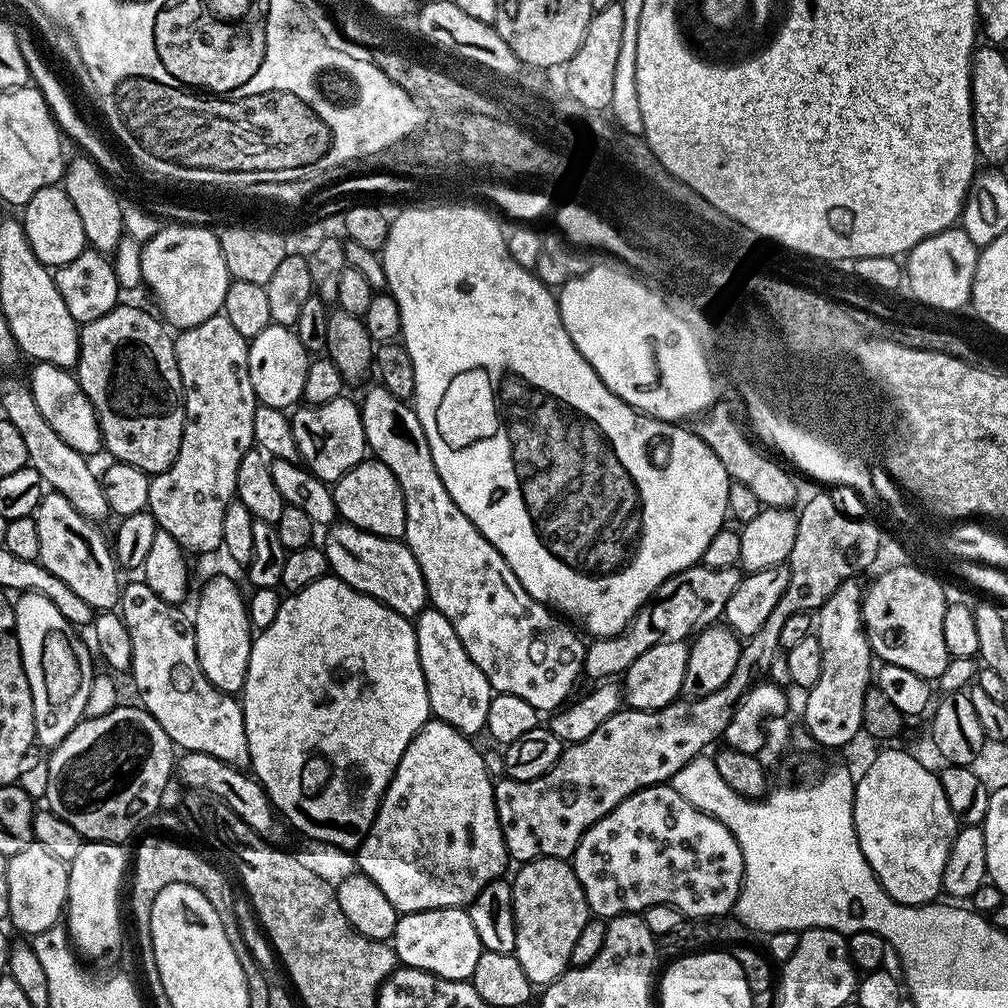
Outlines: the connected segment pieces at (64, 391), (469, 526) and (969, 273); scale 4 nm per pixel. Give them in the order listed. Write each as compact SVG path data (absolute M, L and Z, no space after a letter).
M36 362L31 367L32 397L34 402L38 402L38 410L42 410L42 418L46 418L46 422L50 422L54 434L58 434L58 438L62 438L62 442L66 442L66 446L78 450L83 456L95 457L95 452L99 453L102 448L100 423L90 398L86 398L86 394L77 382L75 375L69 369L59 368L53 364Z
M373 382L365 390L364 400L361 399L359 405L367 451L383 462L392 471L394 478L398 478L398 486L402 490L406 506L406 526L402 540L408 545L422 570L431 607L446 614L466 654L474 662L474 666L478 666L478 670L486 674L493 693L514 694L514 698L530 702L530 706L534 706L541 714L557 711L573 695L571 692L576 679L581 679L585 641L580 641L559 615L539 604L526 591L522 582L518 582L514 570L510 570L506 558L502 558L499 550L478 531L474 522L470 522L470 518L466 518L466 514L458 510L442 478L438 478L438 470L430 454L430 442L426 442L426 434L422 430L422 422L415 407L390 394L390 390L386 390L379 382Z
M953 226L942 230L922 242L918 242L918 246L914 246L906 253L906 288L908 284L913 298L928 308L937 308L940 312L956 312L959 308L967 309L972 299L977 255L978 245L972 241L970 234L964 232L963 227Z

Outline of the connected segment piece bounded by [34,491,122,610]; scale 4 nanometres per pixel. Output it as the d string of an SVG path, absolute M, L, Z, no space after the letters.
M49 491L35 513L38 526L38 550L40 563L50 574L54 574L82 602L89 604L93 610L112 610L117 607L120 599L122 580L116 577L118 565L113 549L104 541L104 536L99 532L97 525L88 520L60 492Z

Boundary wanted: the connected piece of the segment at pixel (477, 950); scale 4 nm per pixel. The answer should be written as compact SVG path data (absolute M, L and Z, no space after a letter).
M431 908L421 912L405 912L396 921L390 941L397 961L403 967L417 968L447 980L471 981L474 966L482 951L478 930L470 922L464 908Z

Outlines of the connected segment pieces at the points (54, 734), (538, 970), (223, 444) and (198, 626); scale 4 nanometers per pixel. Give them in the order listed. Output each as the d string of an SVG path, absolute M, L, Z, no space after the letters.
M22 592L15 597L16 610L16 637L22 654L22 666L26 670L26 678L30 682L30 694L34 698L34 730L36 731L36 744L51 750L74 730L74 726L85 719L86 697L90 695L90 682L94 677L92 670L93 653L88 653L86 645L80 641L81 633L66 618L62 618L62 610L37 592Z
M541 856L517 868L516 880L511 881L516 927L514 955L522 962L522 970L526 970L532 985L547 986L568 971L572 963L570 950L574 950L574 942L590 918L586 894L568 860Z
M222 314L206 318L206 322L198 322L198 326L177 331L174 336L174 354L178 362L178 374L182 378L182 390L184 391L184 429L182 430L182 446L174 458L172 465L165 472L157 472L150 479L150 494L148 495L147 511L156 519L156 527L170 534L174 541L180 544L185 553L212 552L222 545L222 518L226 518L226 506L236 496L236 483L238 482L238 466L242 458L246 458L248 452L254 448L254 410L258 407L258 401L254 394L254 386L250 386L250 370L248 369L248 342L249 337L238 334L238 330Z
M212 576L204 584L200 592L200 601L196 604L196 616L194 612L194 627L196 629L196 649L198 650L198 662L202 666L202 674L218 690L228 695L241 693L246 682L246 670L250 662L250 650L254 639L254 629L248 620L248 606L245 593L240 593L240 588L228 576Z

